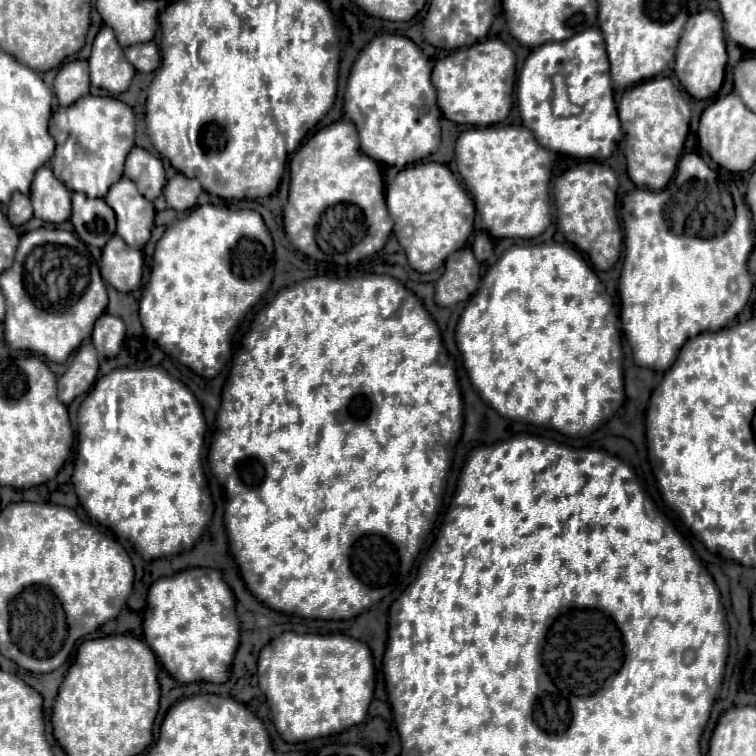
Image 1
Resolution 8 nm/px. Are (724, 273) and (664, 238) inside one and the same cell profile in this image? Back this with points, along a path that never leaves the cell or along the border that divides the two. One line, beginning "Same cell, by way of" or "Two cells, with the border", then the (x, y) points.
Same cell, by way of (720, 276)

